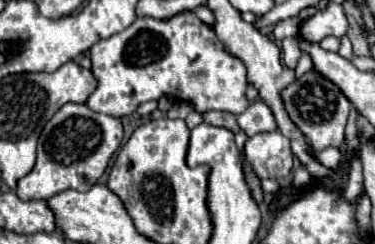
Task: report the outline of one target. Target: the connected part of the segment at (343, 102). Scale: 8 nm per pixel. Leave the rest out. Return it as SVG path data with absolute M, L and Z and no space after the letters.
M312 69L282 89L282 101L292 123L304 133L304 137L310 141L310 145L316 151L342 145L346 119L352 105L348 97L332 81L328 81L326 77L322 77Z

